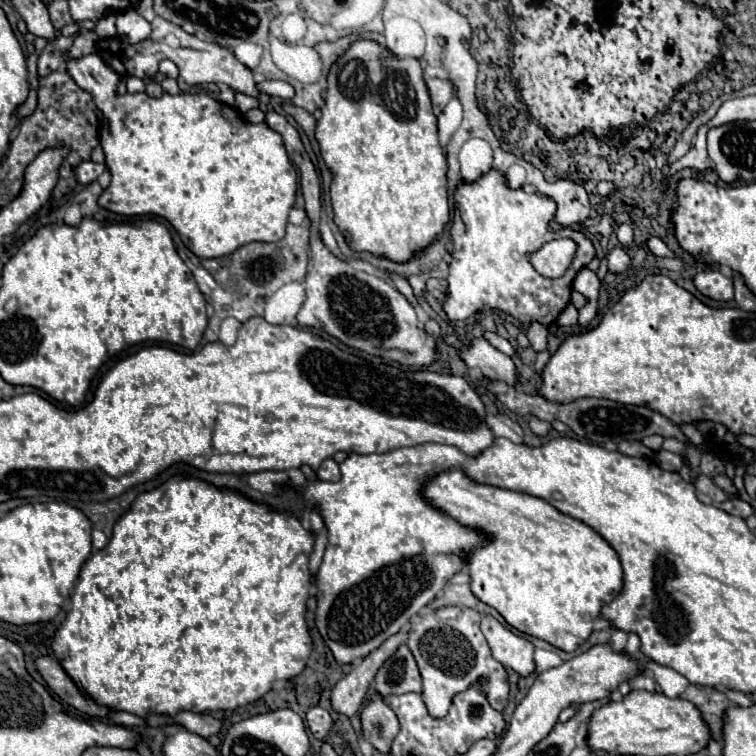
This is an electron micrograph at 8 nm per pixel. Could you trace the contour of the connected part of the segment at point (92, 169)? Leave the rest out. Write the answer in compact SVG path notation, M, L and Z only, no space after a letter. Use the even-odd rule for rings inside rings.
M84 161L76 167L76 179L78 179L78 183L88 185L88 183L96 181L98 175L102 175L104 171L106 171L106 165L100 165L94 161Z

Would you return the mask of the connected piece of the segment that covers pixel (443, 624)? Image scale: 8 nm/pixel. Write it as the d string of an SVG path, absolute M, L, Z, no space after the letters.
M442 607L426 615L422 621L412 623L408 647L422 673L422 699L430 717L442 719L456 693L478 685L496 711L504 711L508 703L508 673L498 663L480 631L480 613L468 607Z

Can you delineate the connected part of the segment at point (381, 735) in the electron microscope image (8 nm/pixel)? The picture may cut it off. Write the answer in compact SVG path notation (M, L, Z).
M378 699L366 703L362 709L362 727L366 741L370 741L380 753L388 753L400 723L396 713L382 699Z

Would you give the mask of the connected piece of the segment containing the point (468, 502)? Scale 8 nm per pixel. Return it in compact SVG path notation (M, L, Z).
M460 469L444 471L432 477L426 483L424 495L434 507L452 515L458 523L476 527L492 537L488 545L470 553L468 569L472 577L472 593L486 605L494 607L514 629L526 635L538 637L570 653L590 637L592 625L602 607L622 591L622 565L618 553L608 545L608 541L582 521L560 513L544 499L492 485L478 485Z

